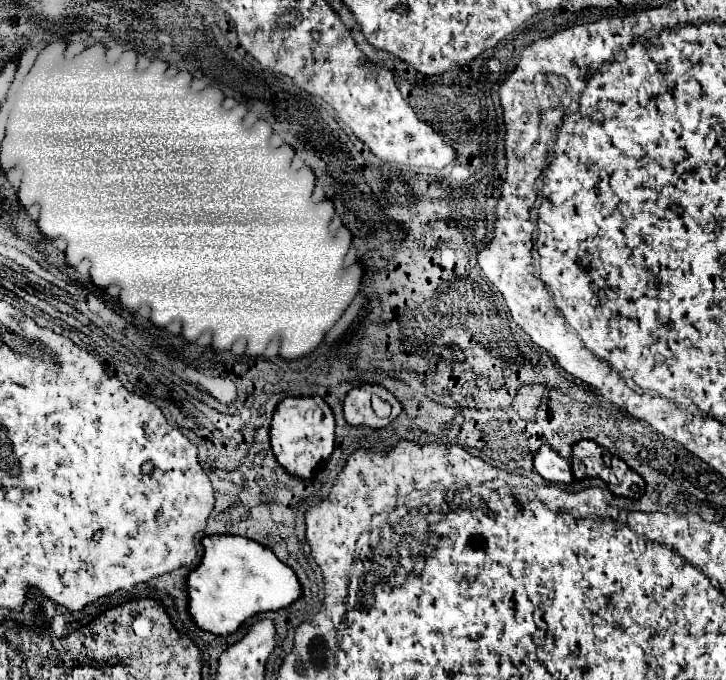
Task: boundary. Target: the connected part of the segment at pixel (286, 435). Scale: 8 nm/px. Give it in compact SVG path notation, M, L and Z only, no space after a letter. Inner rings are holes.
M314 395L314 397L288 397L280 401L274 411L272 425L270 425L270 443L272 453L276 455L278 463L292 475L310 479L314 471L328 461L334 451L334 415L328 403Z

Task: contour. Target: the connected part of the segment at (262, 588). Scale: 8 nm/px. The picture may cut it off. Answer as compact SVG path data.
M208 535L202 539L204 555L200 565L186 577L186 591L188 591L188 613L200 629L214 633L214 635L232 635L236 629L252 615L264 611L278 611L290 603L294 603L300 595L298 577L286 567L268 547L256 543L254 539L242 535Z

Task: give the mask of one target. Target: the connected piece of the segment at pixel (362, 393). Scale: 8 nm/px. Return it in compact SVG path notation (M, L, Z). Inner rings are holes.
M360 385L360 387L354 387L346 393L346 399L344 399L344 417L350 425L370 425L374 429L382 429L386 427L390 421L394 421L402 411L402 405L396 401L396 397L386 391L382 385ZM378 393L382 399L386 399L390 405L392 405L392 413L388 417L378 417L370 405L370 397Z

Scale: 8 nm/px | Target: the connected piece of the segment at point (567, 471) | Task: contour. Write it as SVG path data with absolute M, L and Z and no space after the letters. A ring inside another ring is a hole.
M548 443L534 453L534 469L550 483L572 483L572 467L560 455L556 455Z

